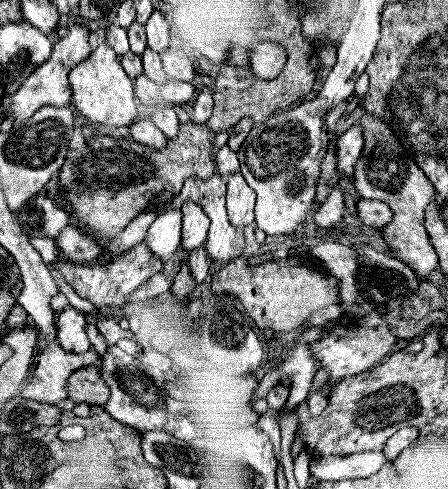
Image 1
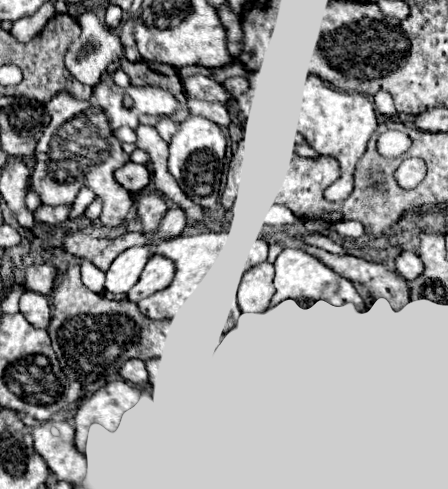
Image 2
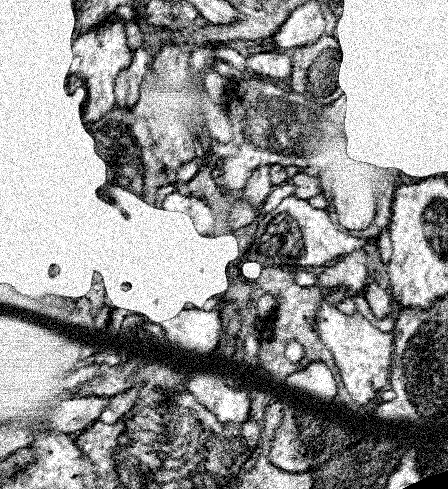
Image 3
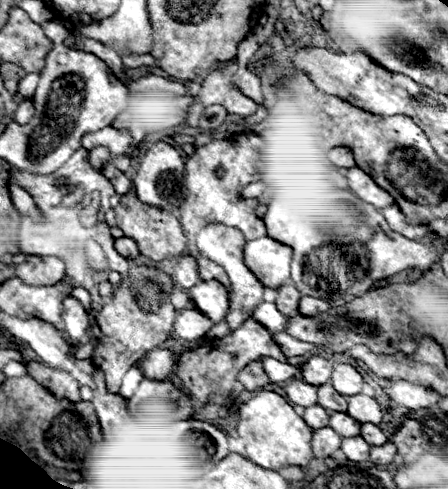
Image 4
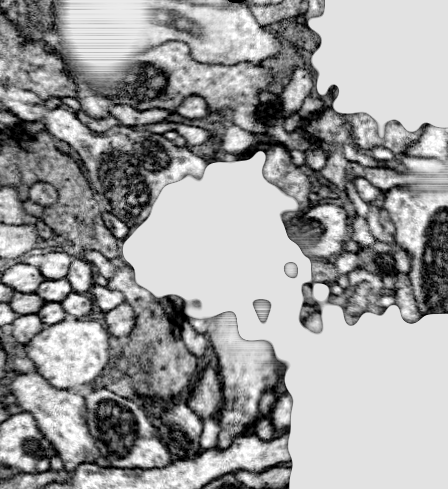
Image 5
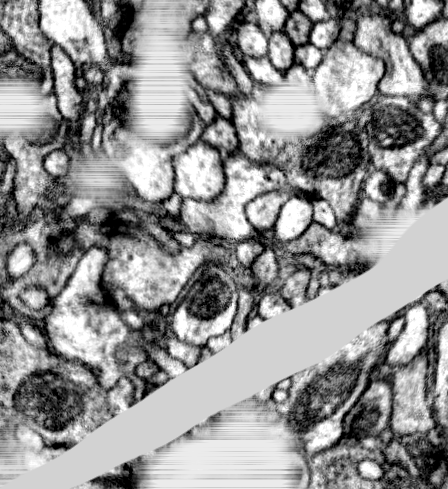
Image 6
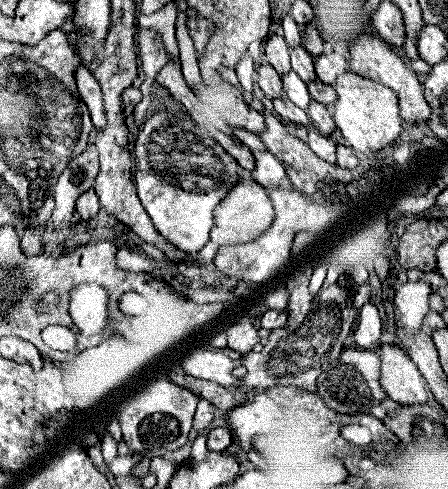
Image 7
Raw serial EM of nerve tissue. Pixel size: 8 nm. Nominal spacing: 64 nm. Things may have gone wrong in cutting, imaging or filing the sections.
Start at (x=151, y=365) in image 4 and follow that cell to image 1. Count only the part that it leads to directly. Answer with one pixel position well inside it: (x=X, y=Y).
(x=75, y=248)

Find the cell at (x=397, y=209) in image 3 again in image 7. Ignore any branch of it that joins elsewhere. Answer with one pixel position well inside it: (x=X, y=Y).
(x=155, y=416)

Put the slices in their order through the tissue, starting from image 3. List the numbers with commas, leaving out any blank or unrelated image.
3, 7, 2, 6, 1, 5, 4

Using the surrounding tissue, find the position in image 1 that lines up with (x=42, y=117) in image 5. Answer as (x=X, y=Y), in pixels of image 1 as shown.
(x=344, y=65)

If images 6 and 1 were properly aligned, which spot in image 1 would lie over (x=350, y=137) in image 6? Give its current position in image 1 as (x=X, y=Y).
(x=90, y=149)

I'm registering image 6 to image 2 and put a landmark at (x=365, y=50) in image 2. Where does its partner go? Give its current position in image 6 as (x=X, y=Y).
(x=56, y=400)

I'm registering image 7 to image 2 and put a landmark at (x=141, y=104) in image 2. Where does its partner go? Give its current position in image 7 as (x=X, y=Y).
(x=224, y=365)

